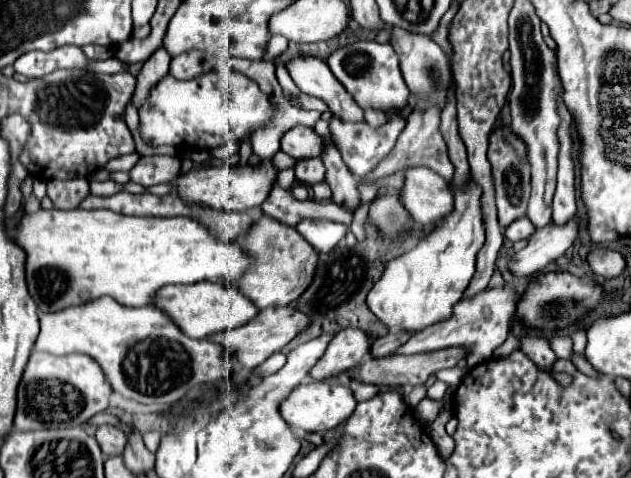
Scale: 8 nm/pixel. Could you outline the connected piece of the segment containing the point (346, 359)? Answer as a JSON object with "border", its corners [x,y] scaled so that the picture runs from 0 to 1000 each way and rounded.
{"border":[[[545,686],[520,720],[507,757],[494,770],[491,787],[501,795],[501,782],[513,795],[526,795],[532,778],[545,778],[571,762],[586,741],[590,707],[571,686]]]}

